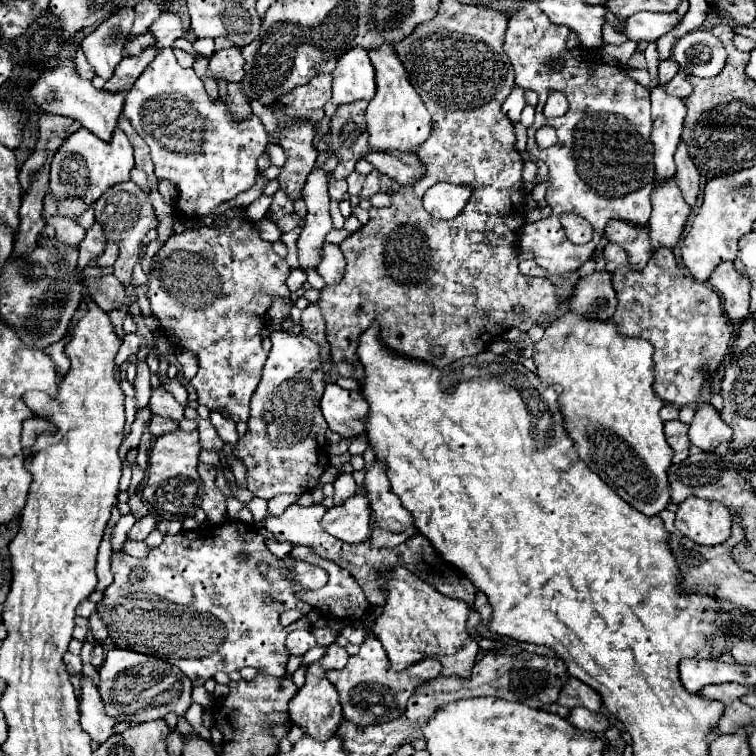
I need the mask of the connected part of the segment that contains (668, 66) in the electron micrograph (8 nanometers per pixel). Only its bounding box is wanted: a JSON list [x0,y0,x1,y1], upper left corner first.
[659,58,679,84]

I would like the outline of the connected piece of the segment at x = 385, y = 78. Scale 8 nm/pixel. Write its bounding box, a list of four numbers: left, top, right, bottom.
[365,44,431,152]

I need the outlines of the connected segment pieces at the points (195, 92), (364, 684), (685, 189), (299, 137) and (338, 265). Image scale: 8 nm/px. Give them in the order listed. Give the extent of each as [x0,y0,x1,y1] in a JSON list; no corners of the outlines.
[[123,48,269,218],[327,636,441,726],[675,140,699,206],[279,120,317,200],[317,242,345,284]]

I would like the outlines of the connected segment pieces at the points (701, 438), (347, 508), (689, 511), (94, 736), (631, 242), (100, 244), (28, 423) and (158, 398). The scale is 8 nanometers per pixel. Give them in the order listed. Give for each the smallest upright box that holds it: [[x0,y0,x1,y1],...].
[[689,404,731,452],[321,494,371,544],[675,496,731,546],[79,674,115,744],[605,220,653,270],[77,222,105,270],[21,418,47,448],[149,388,183,422]]

